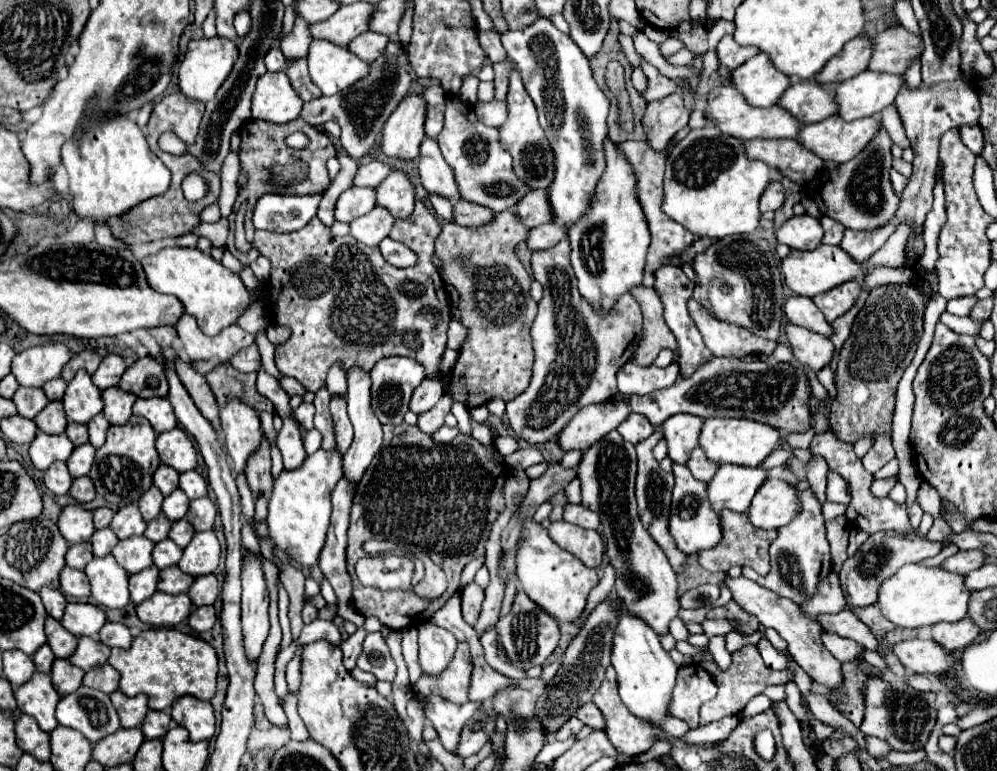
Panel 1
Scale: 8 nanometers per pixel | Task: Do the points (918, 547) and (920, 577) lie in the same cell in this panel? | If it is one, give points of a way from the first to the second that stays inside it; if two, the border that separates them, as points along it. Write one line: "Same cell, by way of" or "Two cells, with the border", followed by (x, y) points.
Two cells, with the border (876, 604), (877, 592), (881, 587), (882, 581), (893, 576), (905, 564), (921, 563)

